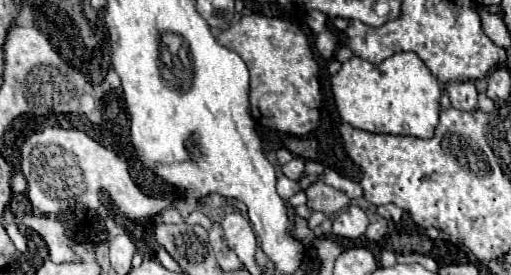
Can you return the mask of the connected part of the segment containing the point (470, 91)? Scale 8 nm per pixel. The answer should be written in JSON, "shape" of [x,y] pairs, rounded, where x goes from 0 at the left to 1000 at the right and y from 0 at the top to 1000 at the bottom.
{"shape":[[[875,295],[867,302],[867,324],[875,331],[883,382],[902,404],[918,404],[933,389],[933,324],[926,295]]]}

